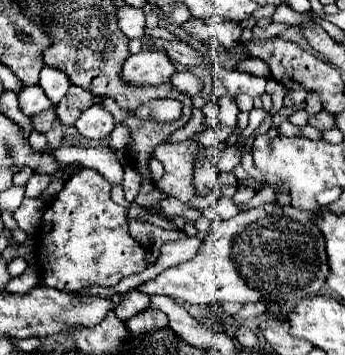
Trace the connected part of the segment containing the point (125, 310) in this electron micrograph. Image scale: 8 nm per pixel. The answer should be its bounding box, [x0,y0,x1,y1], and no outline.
[114,291,152,321]

